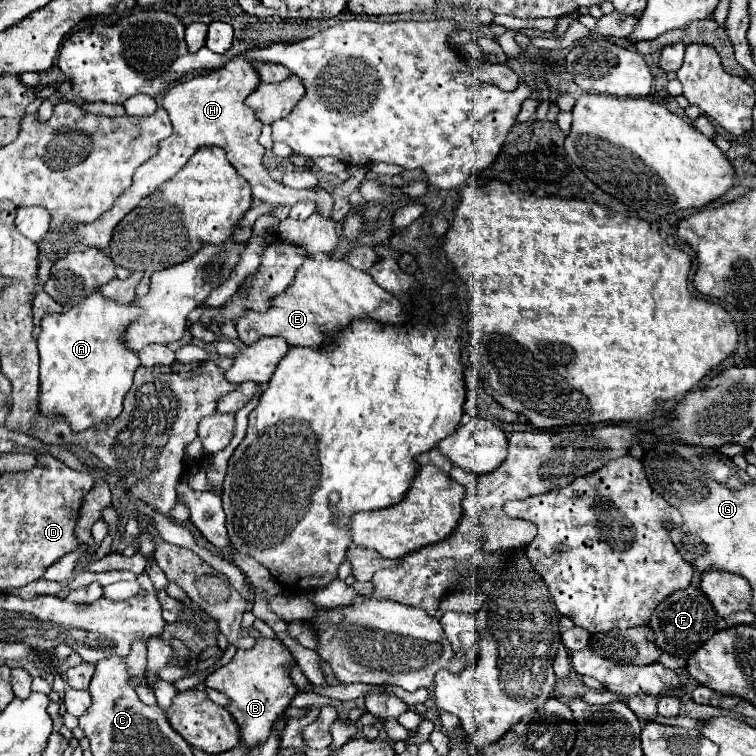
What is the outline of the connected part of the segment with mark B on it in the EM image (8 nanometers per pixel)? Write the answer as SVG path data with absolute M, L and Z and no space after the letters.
M260 637L254 649L238 649L228 665L222 665L210 673L210 677L204 681L206 687L218 689L230 699L226 711L232 715L240 729L240 745L248 751L268 739L276 717L282 715L298 691L288 675L290 665L294 665L294 657L282 641Z

